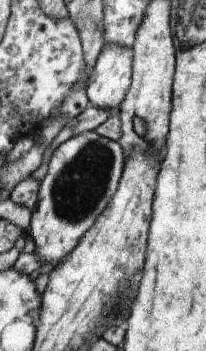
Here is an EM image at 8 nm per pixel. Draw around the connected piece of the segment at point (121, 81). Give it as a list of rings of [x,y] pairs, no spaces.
[[[117,44],[104,46],[86,89],[93,106],[119,109],[132,84],[134,55],[133,47]]]

